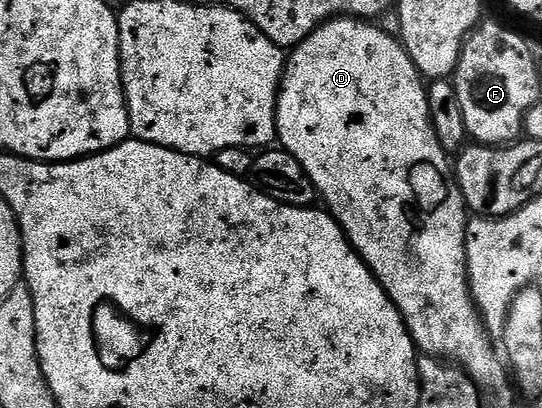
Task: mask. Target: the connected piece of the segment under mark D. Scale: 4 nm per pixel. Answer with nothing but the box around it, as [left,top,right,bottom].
[277,18,507,389]

